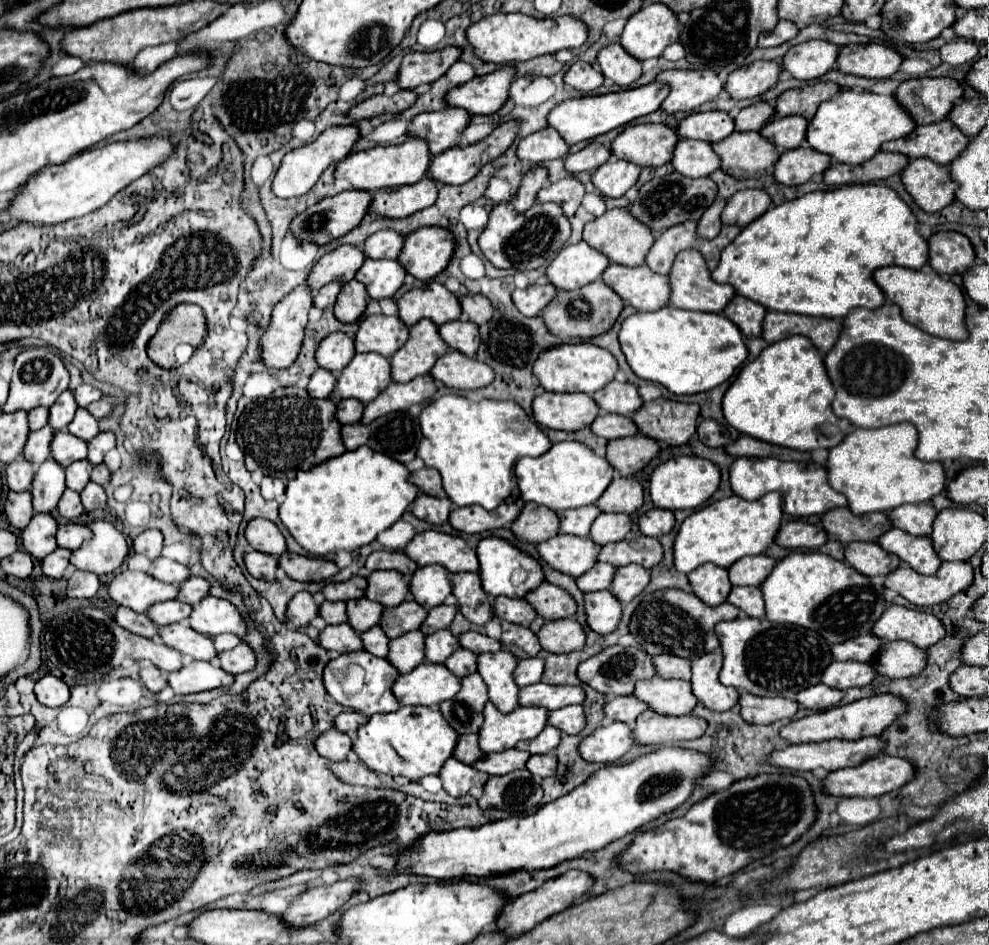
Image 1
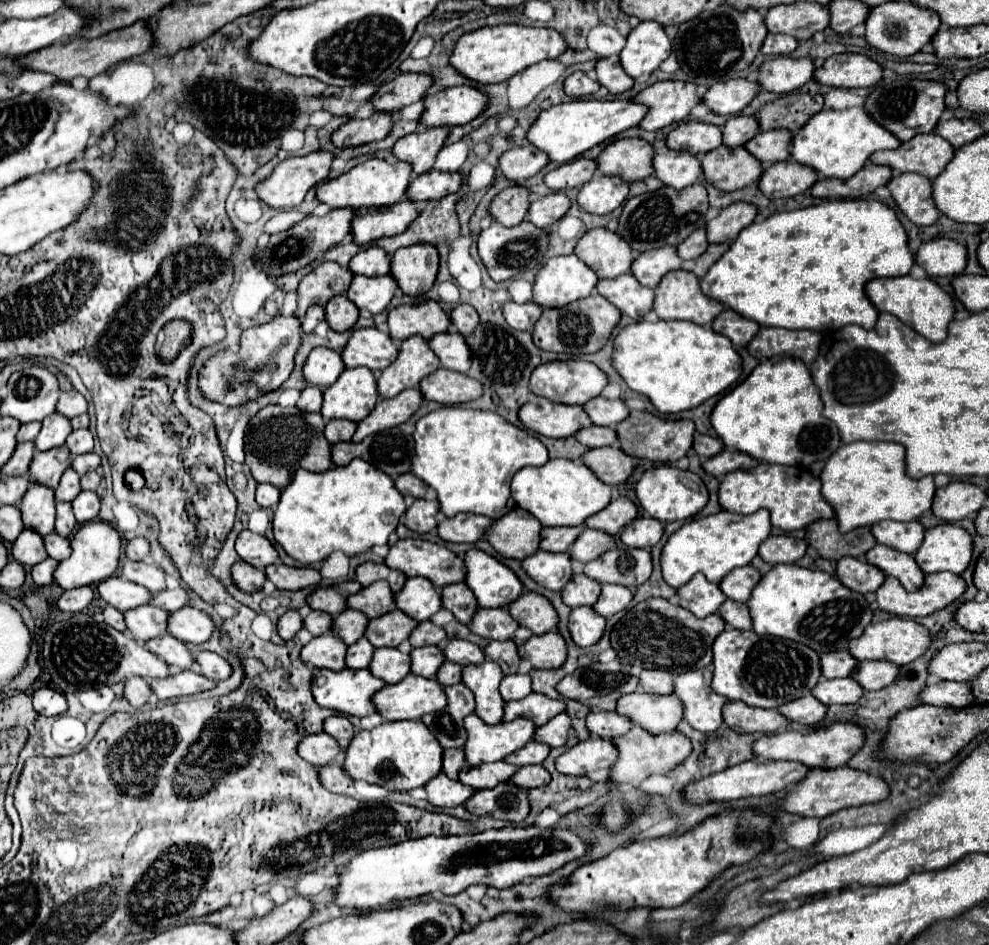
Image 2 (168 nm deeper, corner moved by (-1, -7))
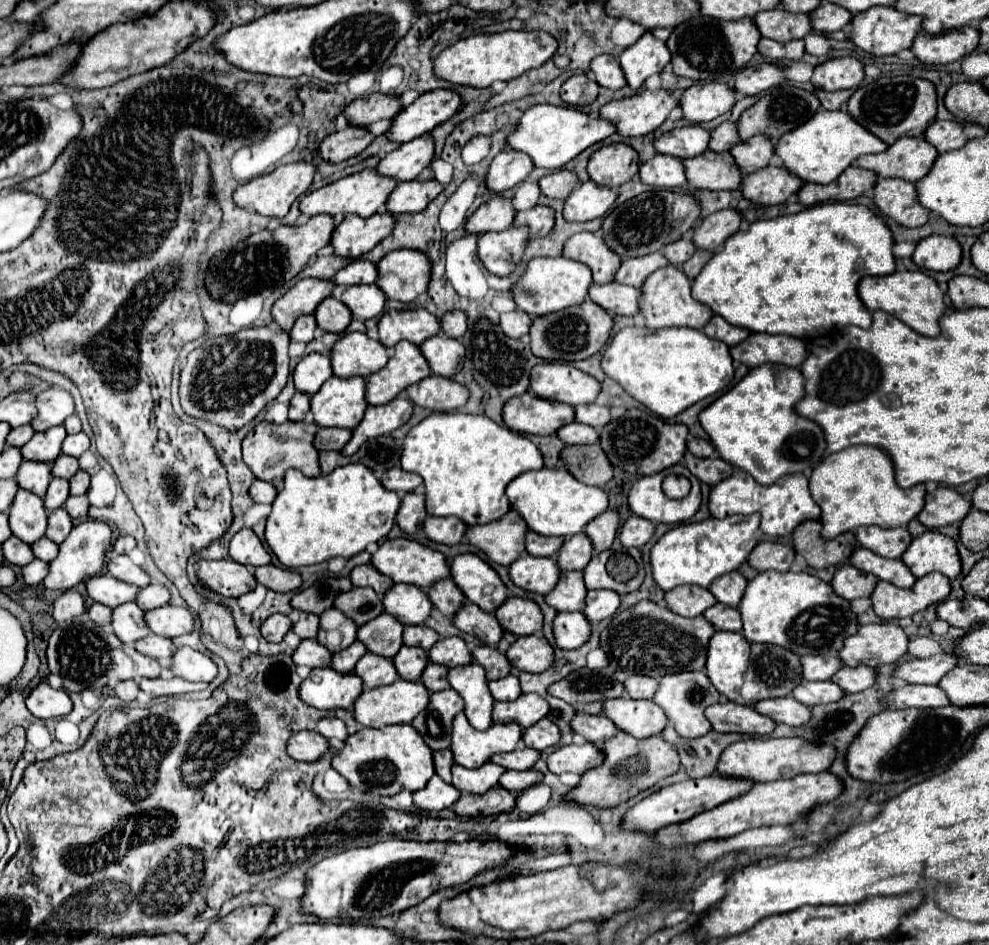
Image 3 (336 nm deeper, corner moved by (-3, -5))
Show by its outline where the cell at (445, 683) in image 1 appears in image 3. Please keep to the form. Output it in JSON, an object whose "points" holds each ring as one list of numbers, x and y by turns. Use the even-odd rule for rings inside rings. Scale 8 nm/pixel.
{"points":[[397,679,395,683,385,685,385,687,363,689,361,697,357,697,351,711,353,711,353,717,359,725,381,729,381,727,387,727,387,725,411,723,413,717,417,717,417,713,421,713,421,709,425,709,427,703,429,703,429,691,421,683]]}

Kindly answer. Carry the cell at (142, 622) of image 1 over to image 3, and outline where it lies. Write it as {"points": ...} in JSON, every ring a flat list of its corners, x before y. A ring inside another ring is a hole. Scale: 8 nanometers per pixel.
{"points":[[93,603,89,609,87,609,87,615,93,623,101,625,103,629,107,629,111,625,111,609,101,605,101,603]]}

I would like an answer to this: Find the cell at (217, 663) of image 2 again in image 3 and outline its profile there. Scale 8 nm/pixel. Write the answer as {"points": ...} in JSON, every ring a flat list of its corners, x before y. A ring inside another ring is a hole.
{"points":[[177,647,177,651,171,657,171,671,175,677,187,681,209,683,217,675,217,665,207,655,191,647]]}

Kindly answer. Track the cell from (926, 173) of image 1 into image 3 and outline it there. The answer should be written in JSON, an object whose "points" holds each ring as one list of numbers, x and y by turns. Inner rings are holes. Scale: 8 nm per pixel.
{"points":[[877,179,873,203,879,211,903,227,921,227,929,221,929,209,917,203,915,183,901,179]]}

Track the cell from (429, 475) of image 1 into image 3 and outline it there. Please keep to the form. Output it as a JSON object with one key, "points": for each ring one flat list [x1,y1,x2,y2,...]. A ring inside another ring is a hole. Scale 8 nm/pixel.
{"points":[[391,467,381,475,381,485,395,493,411,493,421,483,423,479,417,473,407,473,401,467]]}

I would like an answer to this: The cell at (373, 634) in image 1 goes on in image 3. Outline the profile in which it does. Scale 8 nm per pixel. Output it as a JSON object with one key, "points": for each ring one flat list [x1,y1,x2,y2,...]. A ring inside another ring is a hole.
{"points":[[355,641,353,645,349,645,343,651,333,653,331,657,331,669,335,669,337,673,351,673,353,665,361,659,361,655,365,655,367,649,365,645,361,645,361,641]]}

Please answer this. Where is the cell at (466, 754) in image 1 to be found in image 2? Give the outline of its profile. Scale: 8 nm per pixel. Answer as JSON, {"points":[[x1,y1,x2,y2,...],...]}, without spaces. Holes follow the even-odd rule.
{"points":[[447,749,443,753,443,771,451,779,457,779,457,775,463,769,465,763,467,763,467,759,465,759,465,751,463,749]]}

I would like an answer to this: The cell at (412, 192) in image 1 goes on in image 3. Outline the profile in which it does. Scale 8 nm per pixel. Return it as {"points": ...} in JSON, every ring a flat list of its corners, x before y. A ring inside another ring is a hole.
{"points":[[375,213,365,221,361,221,361,217,345,217,335,227,329,241,333,253,343,259,359,259,389,235,389,229,393,229,393,221,395,219,391,213]]}

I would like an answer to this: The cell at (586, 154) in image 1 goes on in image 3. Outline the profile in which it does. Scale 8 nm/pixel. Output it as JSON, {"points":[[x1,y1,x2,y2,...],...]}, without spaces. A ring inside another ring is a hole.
{"points":[[561,169,557,173,549,173,545,177,539,179,539,187,541,193,549,199,565,199,569,197,569,193,577,187,577,175,573,171]]}

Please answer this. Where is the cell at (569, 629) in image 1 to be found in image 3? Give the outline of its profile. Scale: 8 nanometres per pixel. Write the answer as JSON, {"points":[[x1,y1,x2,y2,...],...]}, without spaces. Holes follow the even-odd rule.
{"points":[[537,635,519,637,505,653,509,663,525,673,543,673,553,663,551,645]]}

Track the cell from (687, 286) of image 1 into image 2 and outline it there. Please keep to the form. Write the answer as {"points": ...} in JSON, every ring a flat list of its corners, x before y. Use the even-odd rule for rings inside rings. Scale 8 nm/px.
{"points":[[669,271,655,289,655,313,659,319,683,319,709,327,723,311,719,301,703,295,699,277,691,271]]}

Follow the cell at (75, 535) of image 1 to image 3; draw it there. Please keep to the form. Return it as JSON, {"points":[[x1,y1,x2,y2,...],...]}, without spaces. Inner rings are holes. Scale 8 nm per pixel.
{"points":[[41,537,37,543,31,545,31,551,33,551,33,555,35,555,37,559,49,563,49,561,53,561,53,559,57,557,57,553,59,553,59,545,53,543,53,541,49,541,47,537]]}

